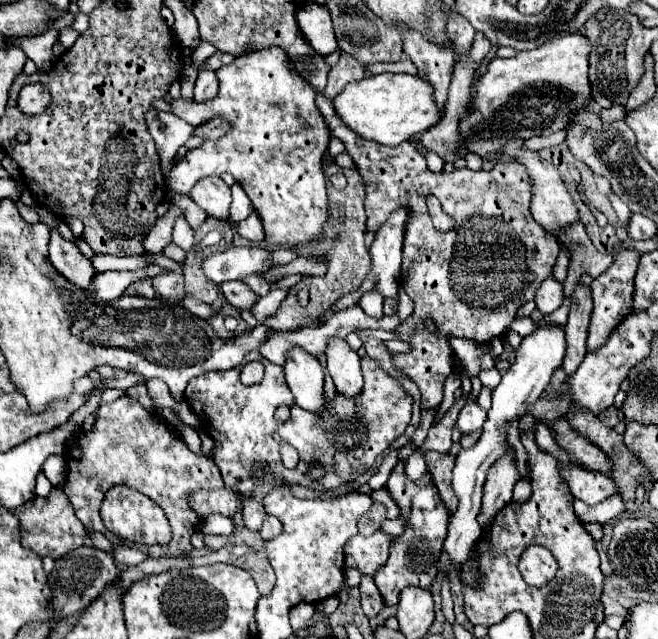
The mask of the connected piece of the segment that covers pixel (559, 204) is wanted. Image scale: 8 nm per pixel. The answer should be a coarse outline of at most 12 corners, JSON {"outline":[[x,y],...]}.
{"outline":[[509,140],[501,154],[527,168],[531,212],[559,238],[579,220],[577,206],[555,166]]}

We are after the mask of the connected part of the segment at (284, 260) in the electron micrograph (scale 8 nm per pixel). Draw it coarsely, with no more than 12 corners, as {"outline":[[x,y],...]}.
{"outline":[[293,249],[272,253],[271,264],[285,265],[298,257]]}

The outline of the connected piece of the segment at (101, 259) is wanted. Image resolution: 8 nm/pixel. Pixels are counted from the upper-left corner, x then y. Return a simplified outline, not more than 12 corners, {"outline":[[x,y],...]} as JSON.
{"outline":[[109,254],[93,256],[97,272],[129,270],[149,264],[143,256],[117,258]]}

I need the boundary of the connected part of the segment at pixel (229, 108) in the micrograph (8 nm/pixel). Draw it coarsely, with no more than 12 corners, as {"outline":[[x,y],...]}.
{"outline":[[281,48],[219,68],[171,112],[231,130],[169,188],[229,172],[267,246],[321,238],[331,132]]}

